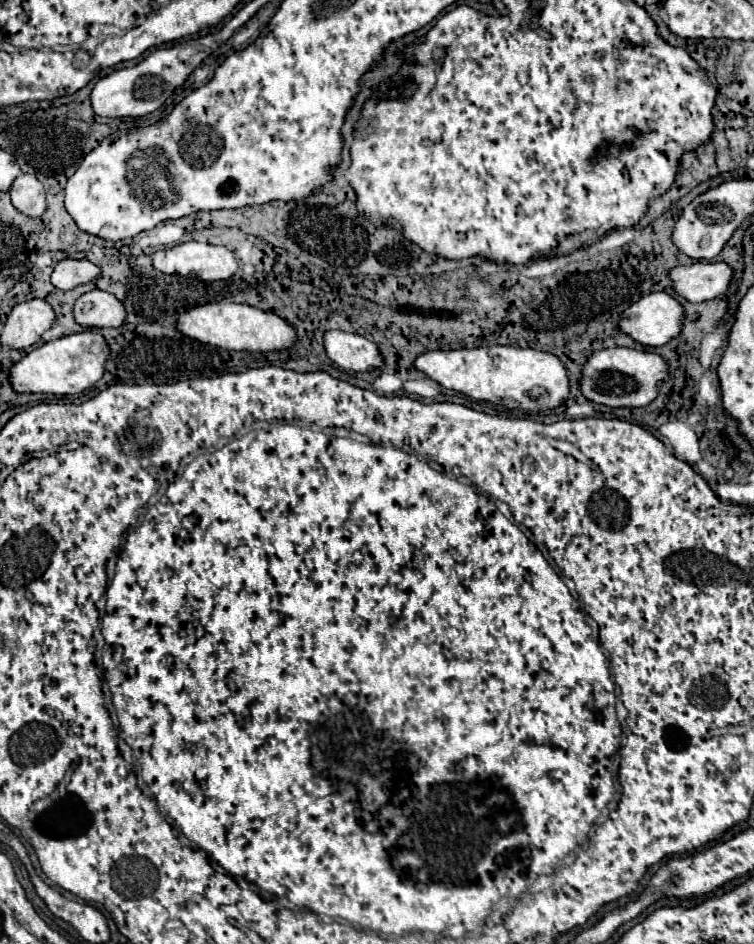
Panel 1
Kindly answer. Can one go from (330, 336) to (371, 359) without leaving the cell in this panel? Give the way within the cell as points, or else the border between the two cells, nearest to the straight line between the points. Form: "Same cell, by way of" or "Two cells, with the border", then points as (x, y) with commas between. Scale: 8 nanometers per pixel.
Same cell, by way of (358, 357), (369, 357)

